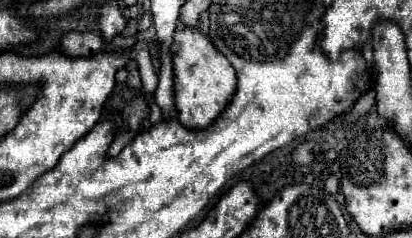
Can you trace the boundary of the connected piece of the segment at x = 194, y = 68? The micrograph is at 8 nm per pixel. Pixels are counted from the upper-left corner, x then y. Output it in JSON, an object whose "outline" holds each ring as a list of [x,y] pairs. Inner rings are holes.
{"outline":[[[177,29],[173,35],[173,75],[175,75],[175,105],[177,105],[177,119],[187,129],[203,129],[211,125],[217,115],[221,115],[227,105],[229,97],[235,95],[237,87],[237,73],[233,65],[219,53],[213,43],[203,37],[197,29]]]}

